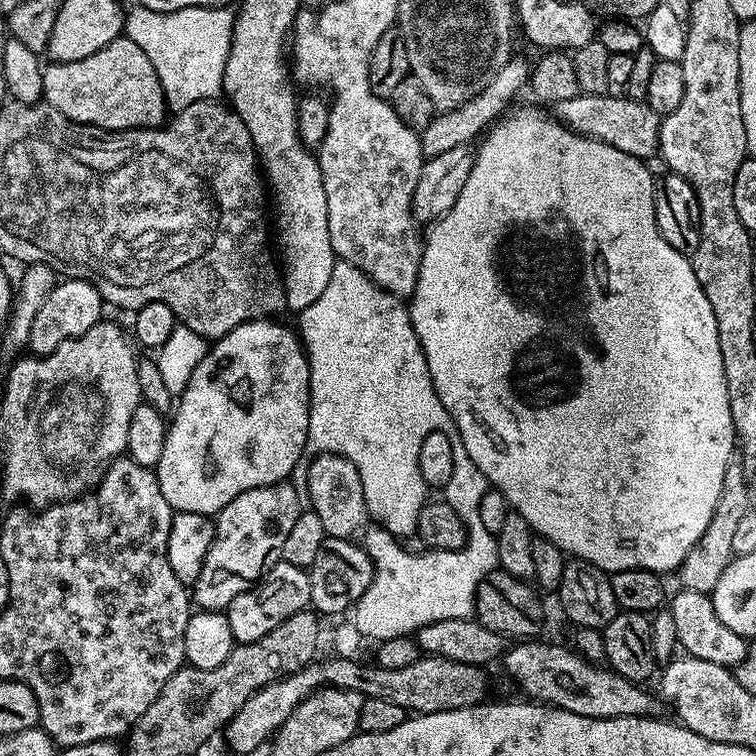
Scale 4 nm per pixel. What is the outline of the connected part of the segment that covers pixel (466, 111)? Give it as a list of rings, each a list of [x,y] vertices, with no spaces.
[[[513,58],[498,70],[494,80],[470,98],[470,102],[462,102],[462,106],[451,108],[445,112],[437,111],[436,117],[430,122],[430,126],[419,129],[420,149],[424,152],[425,157],[432,157],[443,154],[446,150],[452,150],[455,147],[471,145],[471,140],[483,137],[484,133],[498,120],[508,109],[508,103],[519,94],[525,91],[526,85],[530,80],[529,61]]]

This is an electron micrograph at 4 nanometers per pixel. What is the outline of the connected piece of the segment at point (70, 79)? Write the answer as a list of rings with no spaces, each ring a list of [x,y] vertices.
[[[127,34],[114,38],[90,58],[78,62],[52,62],[45,67],[42,78],[43,103],[54,106],[79,124],[93,124],[121,132],[123,128],[158,128],[169,115],[168,100],[150,58]]]

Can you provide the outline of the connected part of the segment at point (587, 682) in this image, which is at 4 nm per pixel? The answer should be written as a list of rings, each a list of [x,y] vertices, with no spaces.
[[[528,638],[507,649],[502,665],[512,675],[512,680],[525,692],[525,697],[553,708],[582,714],[599,720],[634,718],[635,716],[659,717],[666,705],[655,691],[647,692],[635,680],[622,678],[607,666],[585,660],[571,647],[547,644],[544,638]]]

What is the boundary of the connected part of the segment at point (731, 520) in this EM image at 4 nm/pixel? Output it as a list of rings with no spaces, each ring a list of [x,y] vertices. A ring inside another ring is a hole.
[[[729,459],[726,466],[726,478],[722,482],[722,494],[718,506],[710,518],[710,526],[702,538],[686,554],[686,558],[678,569],[680,584],[690,590],[712,593],[714,586],[718,586],[718,578],[722,578],[722,570],[731,562],[734,555],[734,533],[742,514],[750,510],[748,498],[748,485],[744,482],[744,466],[739,459]]]

